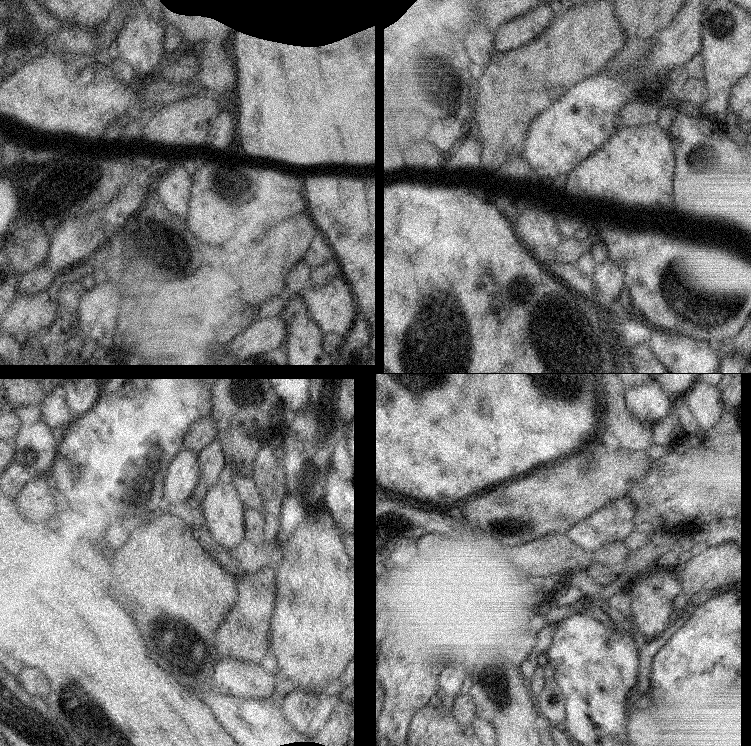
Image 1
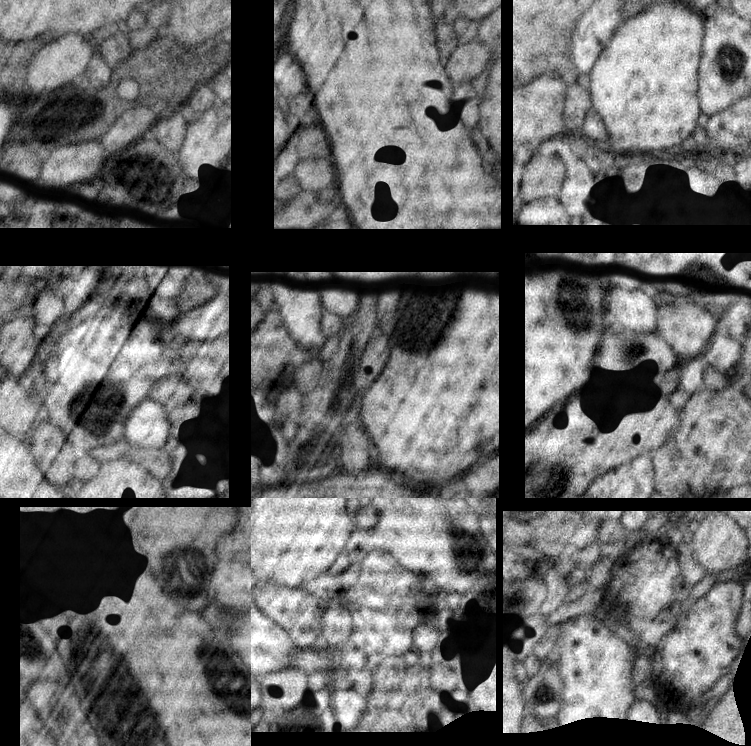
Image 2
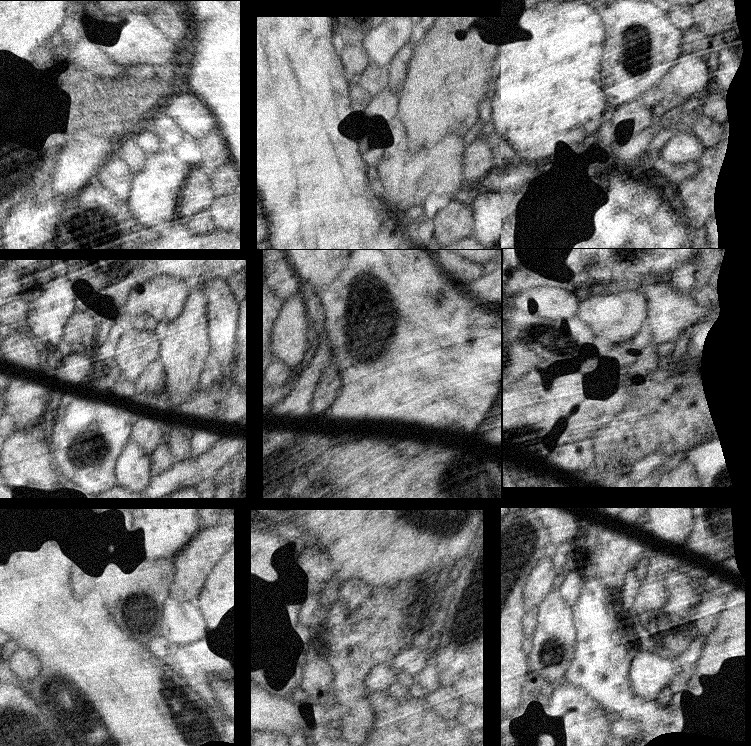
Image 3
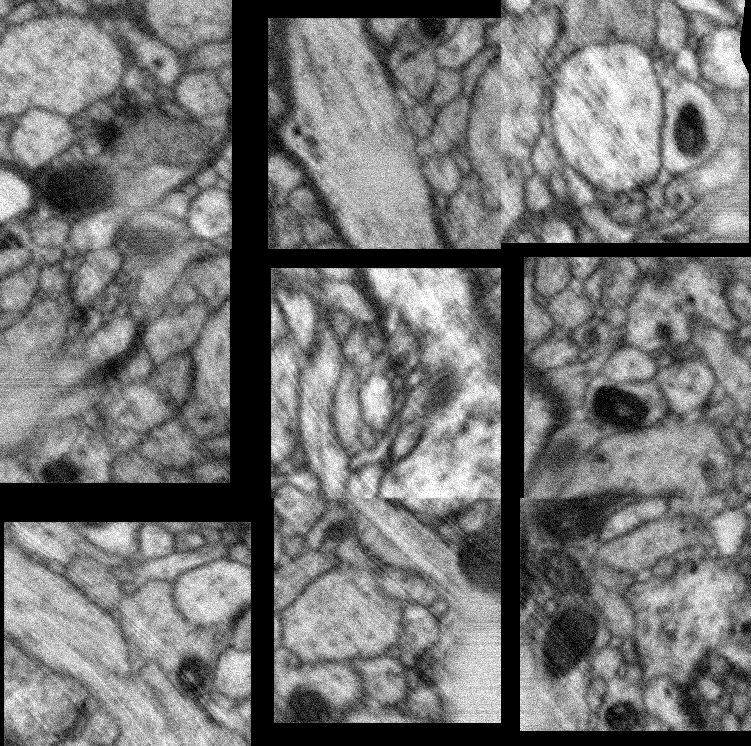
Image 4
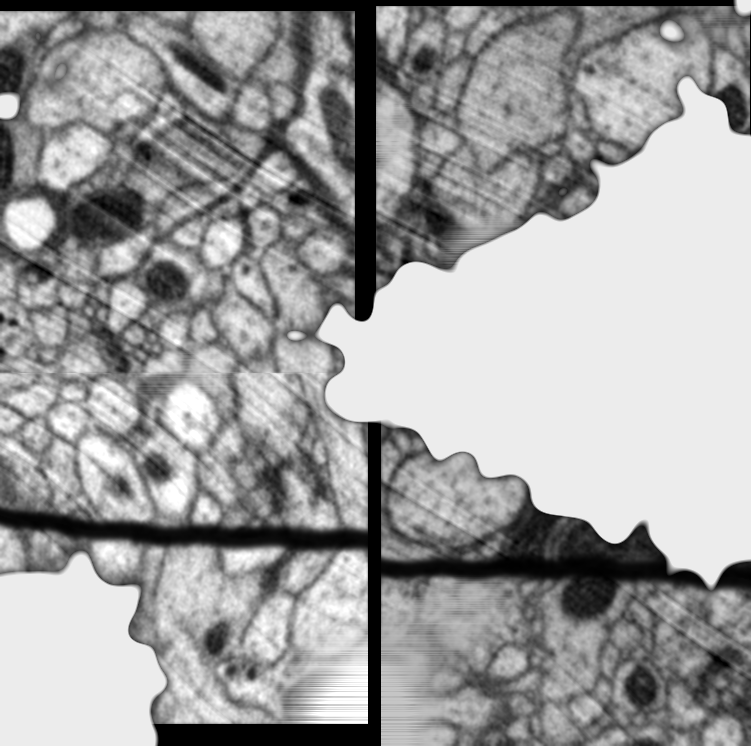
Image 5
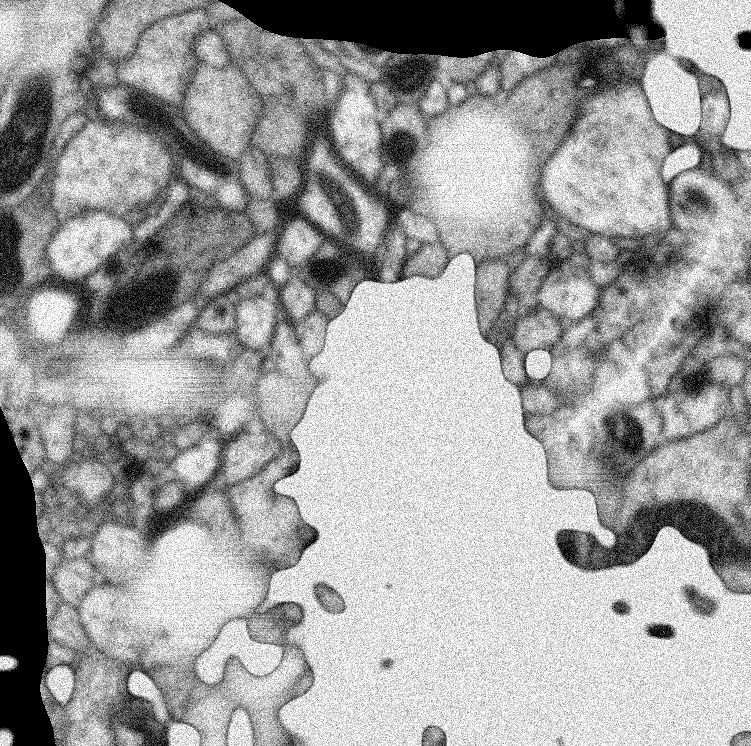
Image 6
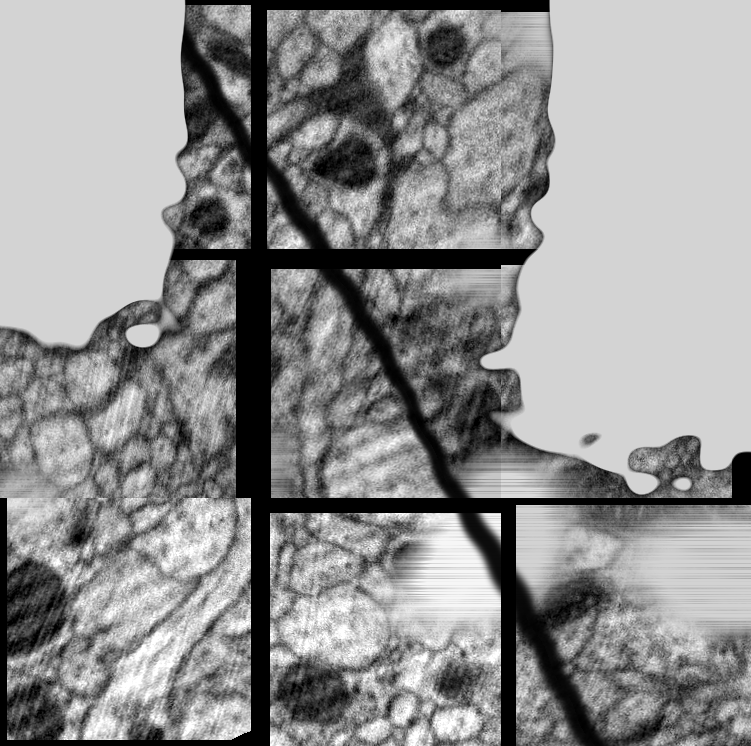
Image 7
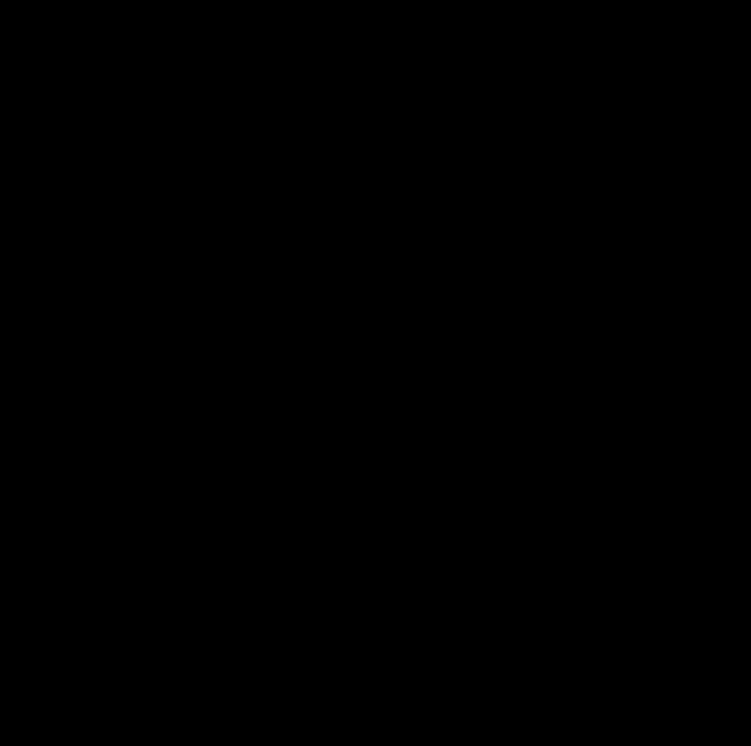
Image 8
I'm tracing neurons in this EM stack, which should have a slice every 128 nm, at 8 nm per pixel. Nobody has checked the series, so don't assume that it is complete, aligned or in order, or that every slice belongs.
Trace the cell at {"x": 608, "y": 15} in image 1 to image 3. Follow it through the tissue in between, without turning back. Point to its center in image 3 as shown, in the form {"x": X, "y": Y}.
{"x": 446, "y": 75}

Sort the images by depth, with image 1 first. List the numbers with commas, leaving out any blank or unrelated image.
1, 2, 3, 4, 5, 6, 7

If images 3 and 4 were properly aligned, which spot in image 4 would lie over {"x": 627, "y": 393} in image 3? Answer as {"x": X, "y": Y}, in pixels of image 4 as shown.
{"x": 708, "y": 467}

